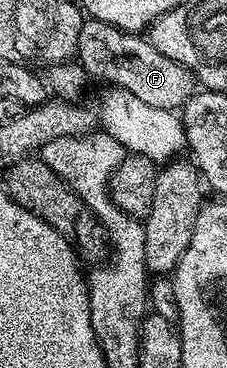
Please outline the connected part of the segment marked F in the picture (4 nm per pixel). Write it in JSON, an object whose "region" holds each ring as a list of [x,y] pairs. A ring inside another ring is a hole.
{"region":[[[100,19],[84,20],[76,56],[85,75],[95,76],[107,82],[107,85],[127,91],[157,109],[178,110],[197,89],[197,80],[192,72],[158,52],[150,40],[101,22]]]}

